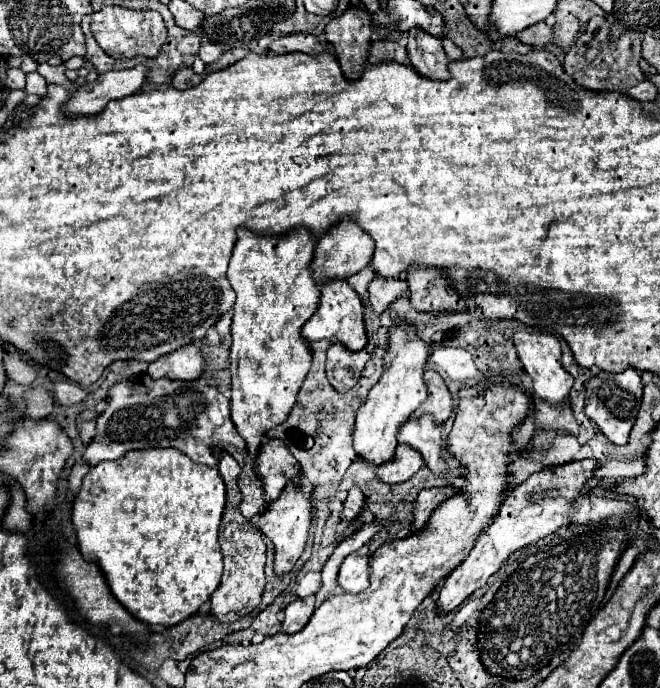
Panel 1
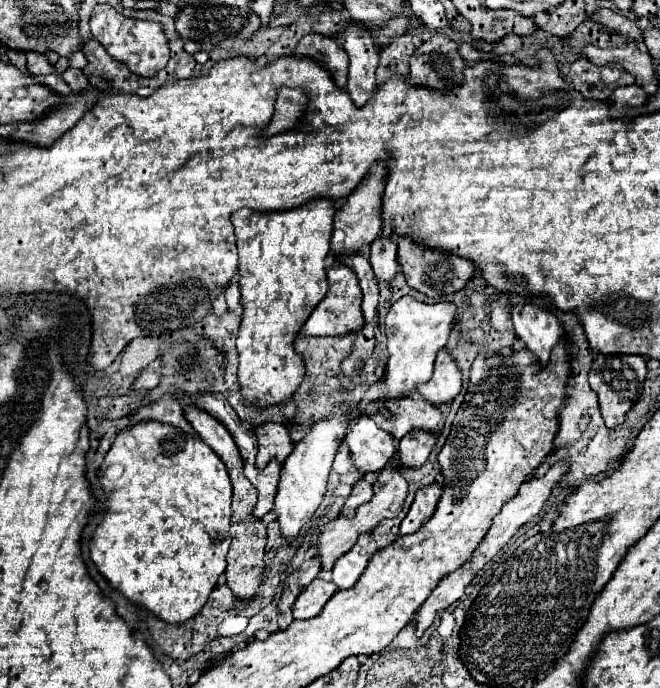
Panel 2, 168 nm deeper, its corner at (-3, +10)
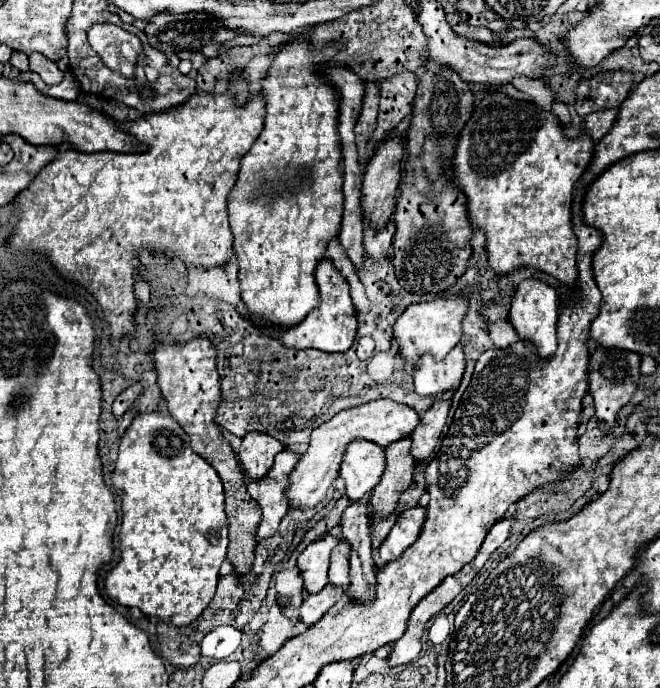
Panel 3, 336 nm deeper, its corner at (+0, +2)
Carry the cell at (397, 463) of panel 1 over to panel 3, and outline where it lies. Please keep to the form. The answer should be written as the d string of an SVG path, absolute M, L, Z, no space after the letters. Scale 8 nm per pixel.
M446 392L446 394L442 394L442 396L438 396L434 400L432 408L422 416L420 424L412 432L410 452L412 452L416 462L428 460L428 456L434 452L434 448L436 448L436 444L440 440L442 428L446 424L448 408L450 408L450 404L448 404L448 392Z

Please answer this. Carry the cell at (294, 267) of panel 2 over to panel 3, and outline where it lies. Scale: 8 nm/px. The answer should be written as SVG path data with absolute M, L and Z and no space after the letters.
M296 40L286 44L274 58L272 66L270 66L270 74L266 76L266 80L262 82L262 90L266 96L266 120L264 120L264 130L260 132L258 140L252 144L252 148L244 154L242 162L240 162L240 174L238 174L238 182L232 188L230 196L228 196L228 216L230 216L230 228L234 234L234 252L238 258L238 280L240 280L240 290L242 290L242 302L246 304L246 310L250 314L250 318L254 322L262 322L262 324L272 324L276 328L294 328L298 326L298 322L302 322L308 312L312 312L318 304L318 284L314 280L314 272L318 262L324 258L324 252L328 248L328 242L340 232L340 220L342 220L342 152L340 152L340 136L338 136L338 94L332 90L332 86L324 80L320 80L318 74L318 66L320 64L328 64L332 60L332 56L336 54L334 48L328 48L324 52L312 54L312 50L308 50L304 40Z

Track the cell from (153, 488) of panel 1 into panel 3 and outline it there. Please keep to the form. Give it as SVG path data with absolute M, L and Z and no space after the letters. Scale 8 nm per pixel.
M150 412L136 416L124 432L111 481L122 498L122 528L118 536L120 560L104 578L106 594L118 604L140 608L146 616L156 616L166 624L192 624L214 598L218 570L226 560L228 526L218 472L190 448L188 434L174 418Z

